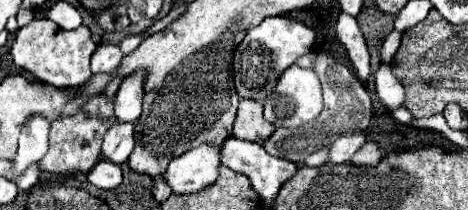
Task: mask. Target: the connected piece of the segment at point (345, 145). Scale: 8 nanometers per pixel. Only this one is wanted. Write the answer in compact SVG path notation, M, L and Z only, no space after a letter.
M352 133L342 135L330 145L330 163L346 163L352 159L352 155L366 143L366 133Z

